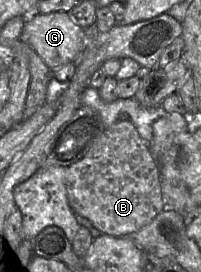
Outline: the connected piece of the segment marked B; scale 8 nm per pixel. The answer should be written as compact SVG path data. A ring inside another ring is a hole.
M131 120L107 127L88 153L67 167L65 184L75 214L86 218L102 234L127 237L163 211L158 164Z

